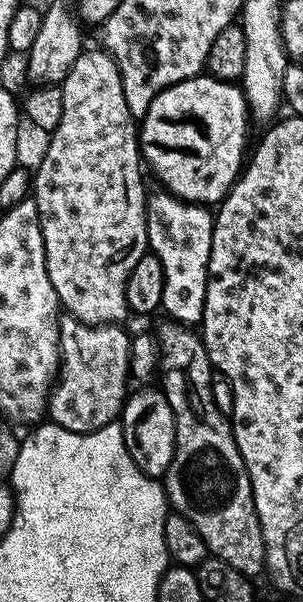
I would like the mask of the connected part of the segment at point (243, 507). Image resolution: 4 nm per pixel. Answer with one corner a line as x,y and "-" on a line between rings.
164,321
155,330
155,342
160,355
159,359
159,375
161,371
162,379
160,386
163,388
167,401
171,405
171,409
175,413
175,425
177,426
177,436
175,437
175,453
171,457
171,465
165,470
163,476
163,486
165,488
165,498
168,506
174,512
183,517
187,517
187,521
191,521
191,525
195,525
195,529
199,533
199,537
203,537
203,541
209,547
210,556
222,559
227,565
231,565
231,569
235,569
239,573
250,577
257,577
260,571
266,570
265,565
265,542
263,541
263,533
261,526
257,520
257,510
255,509
255,501
253,500
253,486
249,480
249,474
245,468
243,457
237,448
237,442
233,436
232,426
227,422
227,416
220,411
213,400
213,381
215,378
215,368
209,361
209,354
205,348
205,341
200,334
192,326
183,323
174,323
172,321

